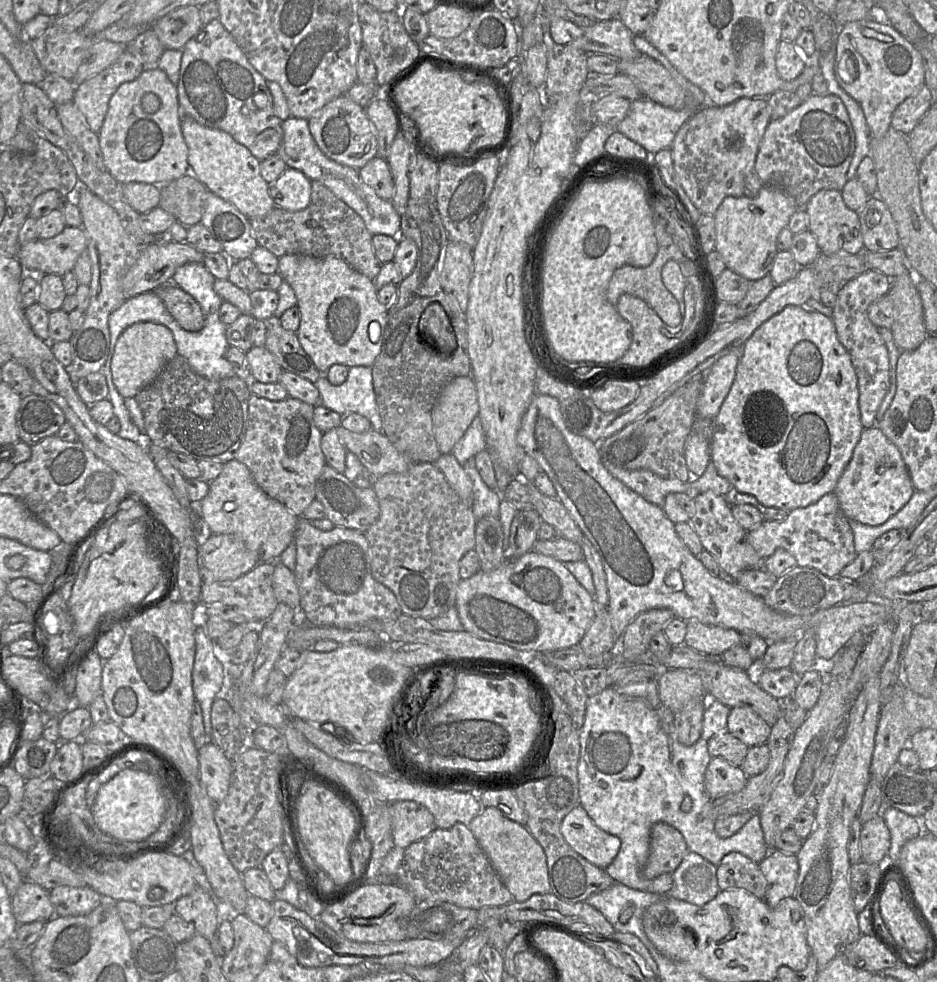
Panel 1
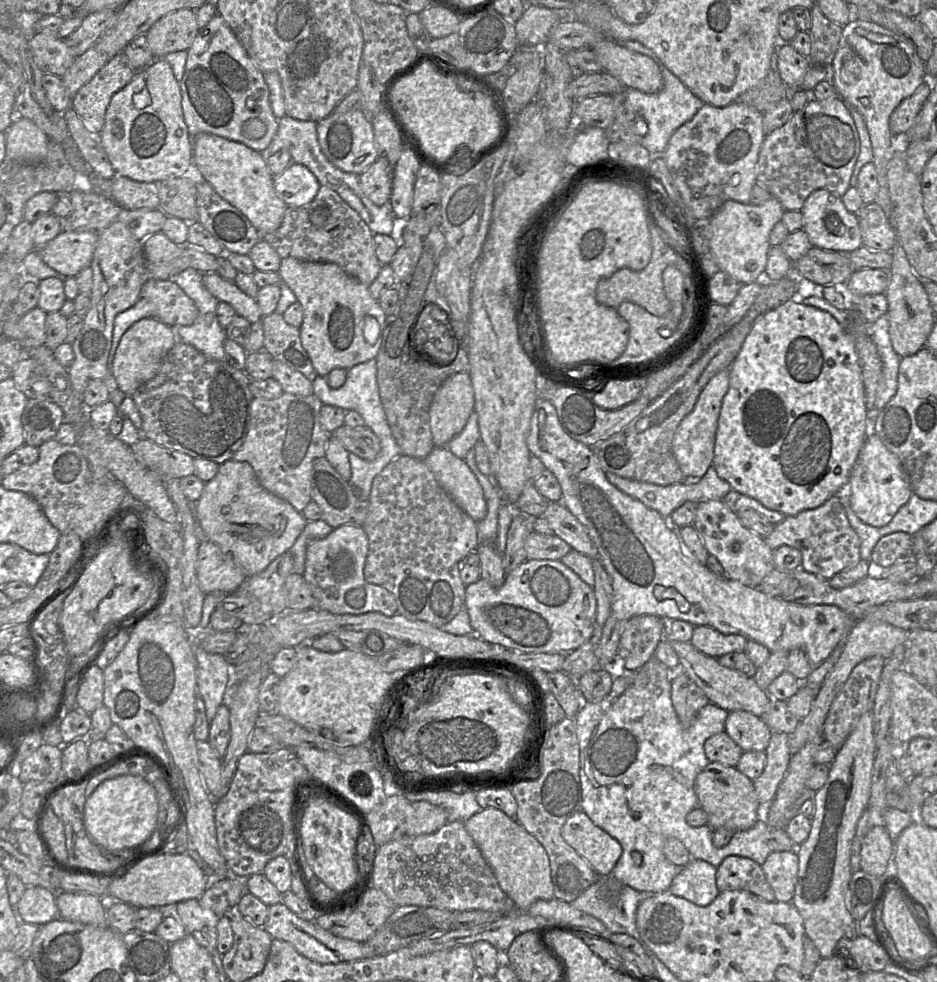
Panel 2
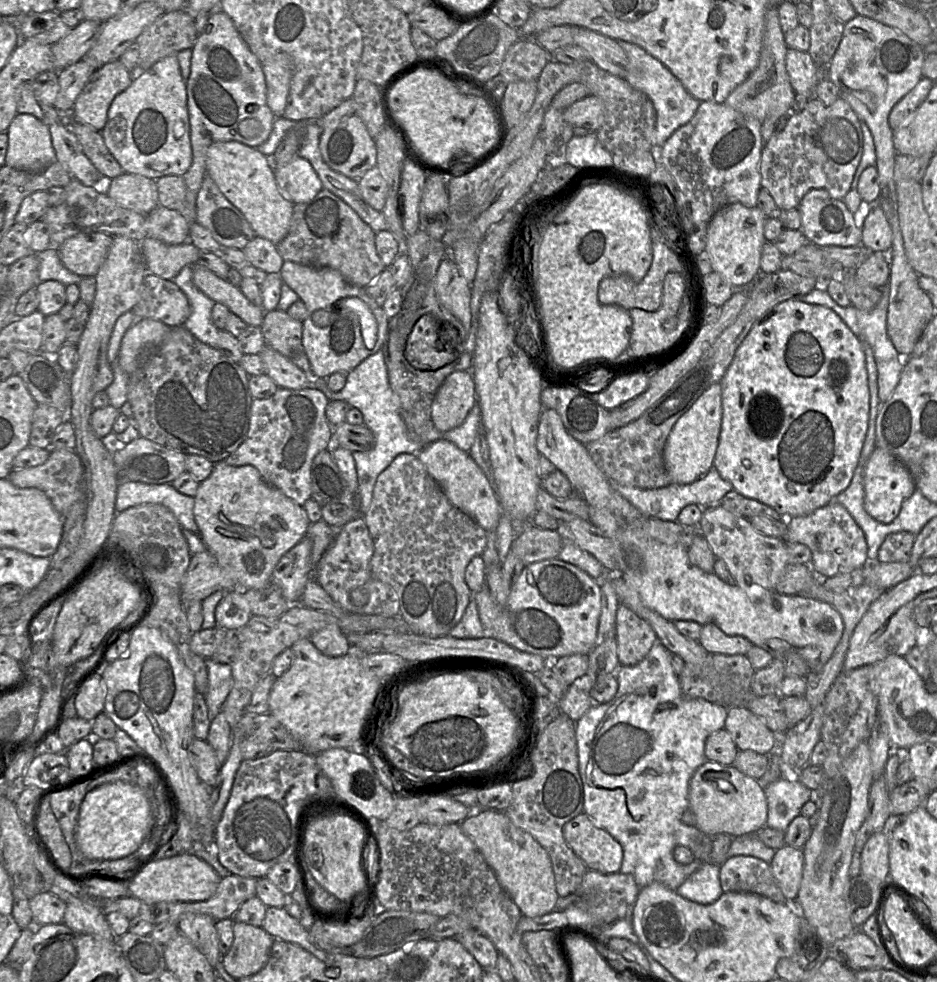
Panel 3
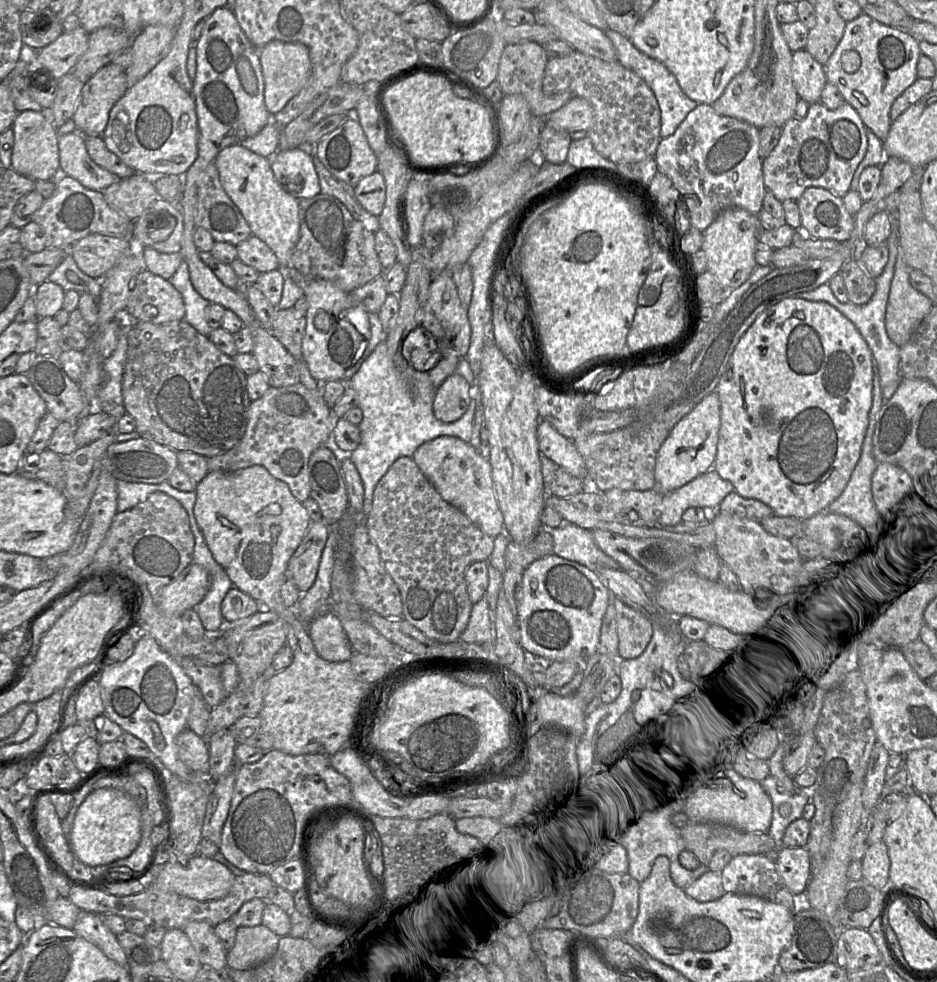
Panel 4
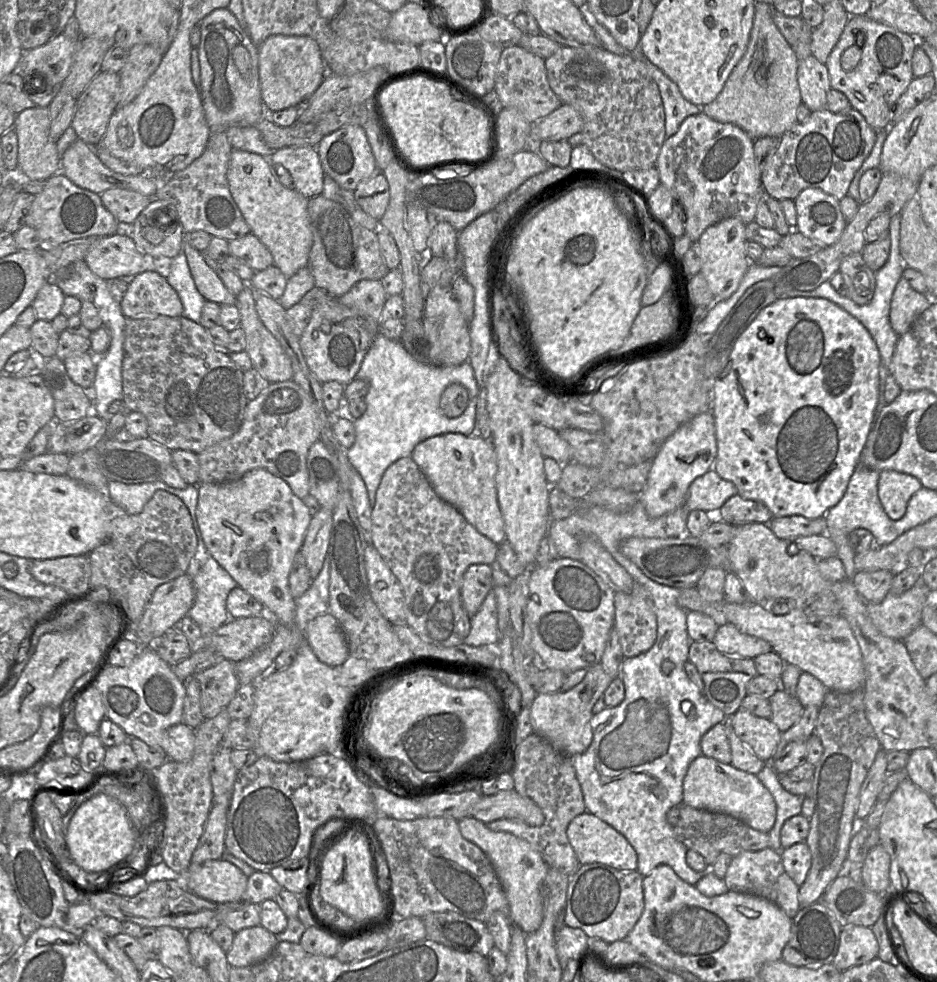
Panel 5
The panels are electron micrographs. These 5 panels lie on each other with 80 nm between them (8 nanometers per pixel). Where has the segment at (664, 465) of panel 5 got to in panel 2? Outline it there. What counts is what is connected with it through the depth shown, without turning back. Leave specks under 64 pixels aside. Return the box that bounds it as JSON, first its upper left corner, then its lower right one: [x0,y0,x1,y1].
[672,369,729,483]

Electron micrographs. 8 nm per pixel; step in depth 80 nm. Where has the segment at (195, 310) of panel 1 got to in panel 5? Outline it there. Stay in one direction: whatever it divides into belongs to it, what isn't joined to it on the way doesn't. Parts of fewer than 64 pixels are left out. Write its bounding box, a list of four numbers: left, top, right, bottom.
[120,269,183,319]

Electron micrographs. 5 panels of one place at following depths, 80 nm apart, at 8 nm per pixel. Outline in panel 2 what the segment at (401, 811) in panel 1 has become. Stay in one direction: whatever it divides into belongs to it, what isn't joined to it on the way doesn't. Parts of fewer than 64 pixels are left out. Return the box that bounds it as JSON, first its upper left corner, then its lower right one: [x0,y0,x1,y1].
[405,801,448,835]

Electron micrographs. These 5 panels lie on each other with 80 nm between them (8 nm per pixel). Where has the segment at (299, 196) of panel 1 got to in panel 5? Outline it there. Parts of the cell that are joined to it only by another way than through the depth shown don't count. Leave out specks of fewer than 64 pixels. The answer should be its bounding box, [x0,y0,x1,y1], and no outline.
[267,147,324,199]

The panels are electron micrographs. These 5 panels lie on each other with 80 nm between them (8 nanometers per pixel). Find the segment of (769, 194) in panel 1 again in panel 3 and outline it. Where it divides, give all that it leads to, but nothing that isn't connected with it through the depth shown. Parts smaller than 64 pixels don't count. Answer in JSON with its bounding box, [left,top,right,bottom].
[705,203,767,289]

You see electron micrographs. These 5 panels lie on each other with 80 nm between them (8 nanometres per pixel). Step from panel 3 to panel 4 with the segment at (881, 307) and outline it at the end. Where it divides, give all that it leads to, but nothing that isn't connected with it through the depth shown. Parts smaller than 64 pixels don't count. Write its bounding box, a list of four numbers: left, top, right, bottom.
[794,232,902,389]

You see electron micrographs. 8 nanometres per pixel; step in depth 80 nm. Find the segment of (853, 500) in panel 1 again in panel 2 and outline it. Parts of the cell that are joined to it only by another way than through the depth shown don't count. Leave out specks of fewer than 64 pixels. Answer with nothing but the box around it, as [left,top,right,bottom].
[847,433,913,527]

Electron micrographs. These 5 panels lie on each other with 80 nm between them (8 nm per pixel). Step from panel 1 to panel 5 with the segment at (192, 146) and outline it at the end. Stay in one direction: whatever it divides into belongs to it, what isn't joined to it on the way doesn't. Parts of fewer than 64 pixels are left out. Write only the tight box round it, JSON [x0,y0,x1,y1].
[227,150,313,278]

